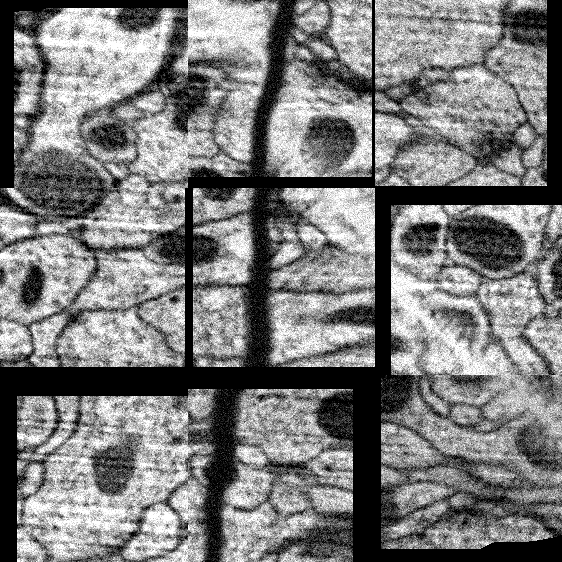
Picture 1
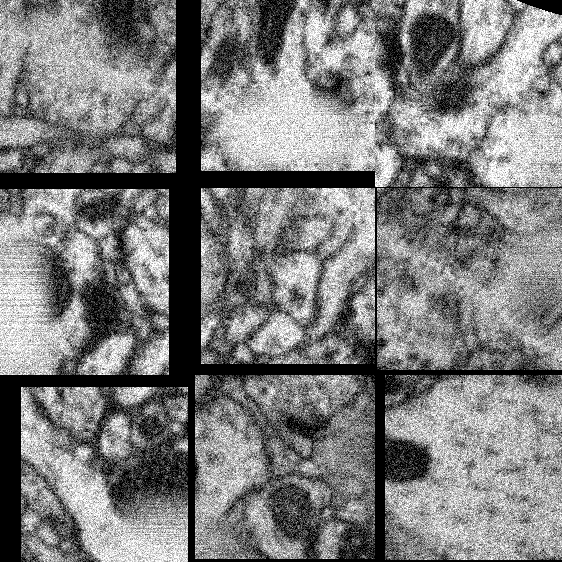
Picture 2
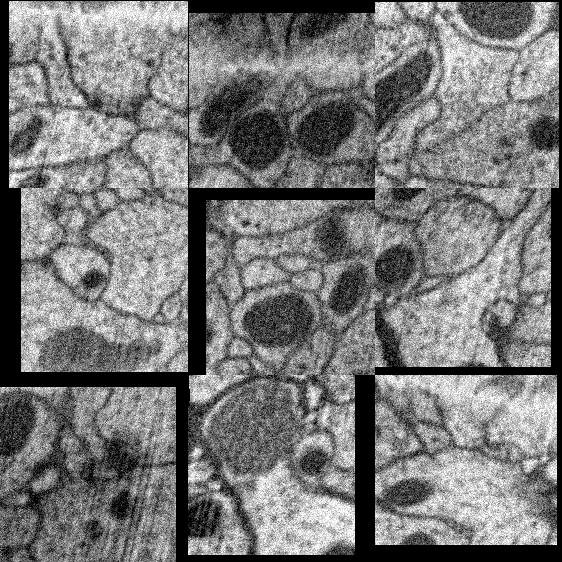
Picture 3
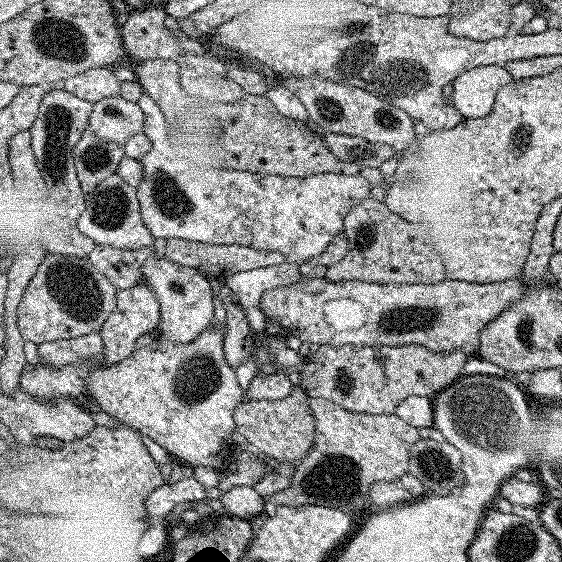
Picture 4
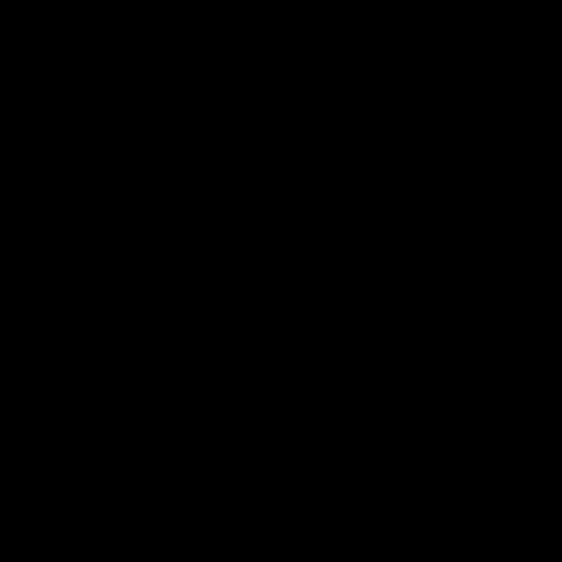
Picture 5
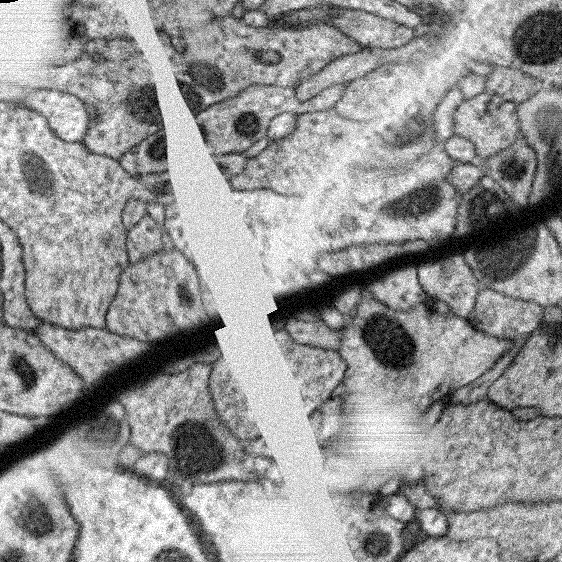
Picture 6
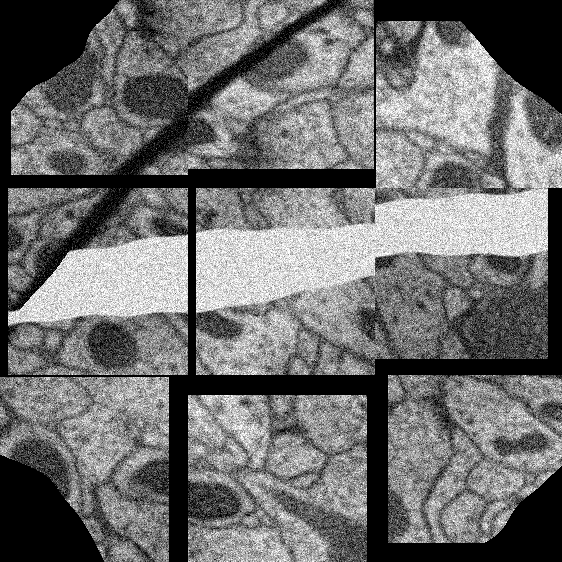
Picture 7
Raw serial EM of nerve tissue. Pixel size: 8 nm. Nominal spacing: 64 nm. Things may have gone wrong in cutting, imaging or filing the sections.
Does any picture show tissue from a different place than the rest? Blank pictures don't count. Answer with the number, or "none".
2

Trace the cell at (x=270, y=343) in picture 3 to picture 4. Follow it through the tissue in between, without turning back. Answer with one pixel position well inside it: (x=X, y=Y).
(x=113, y=120)

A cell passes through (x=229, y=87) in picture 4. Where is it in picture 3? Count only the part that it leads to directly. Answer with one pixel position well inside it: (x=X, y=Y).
(x=543, y=66)

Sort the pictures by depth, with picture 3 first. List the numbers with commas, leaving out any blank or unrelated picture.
3, 7, 1, 6, 4

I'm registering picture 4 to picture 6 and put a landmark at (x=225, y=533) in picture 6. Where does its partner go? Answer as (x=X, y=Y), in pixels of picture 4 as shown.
(x=314, y=551)

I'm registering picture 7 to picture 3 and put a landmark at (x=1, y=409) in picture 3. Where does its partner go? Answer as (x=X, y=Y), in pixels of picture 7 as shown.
(x=274, y=73)

